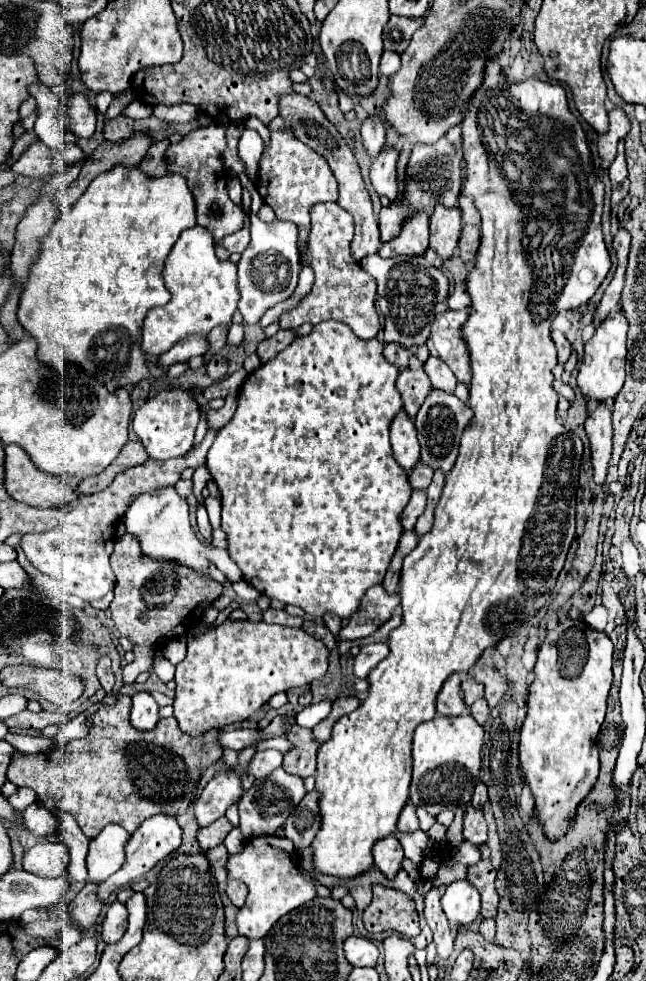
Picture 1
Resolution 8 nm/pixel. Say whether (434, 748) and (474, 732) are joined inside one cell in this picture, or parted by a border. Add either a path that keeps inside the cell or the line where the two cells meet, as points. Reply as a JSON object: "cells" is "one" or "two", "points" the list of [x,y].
{"cells":"one","points":[[457,745]]}

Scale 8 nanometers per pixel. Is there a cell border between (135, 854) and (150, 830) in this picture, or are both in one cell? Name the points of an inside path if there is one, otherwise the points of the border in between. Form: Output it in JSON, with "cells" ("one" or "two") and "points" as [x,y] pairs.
{"cells":"one","points":[[137,855]]}

